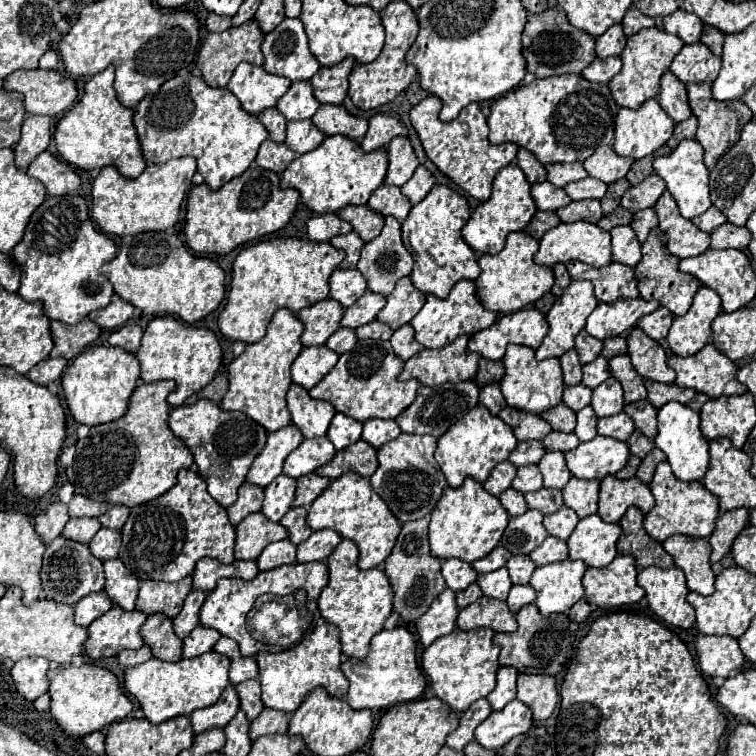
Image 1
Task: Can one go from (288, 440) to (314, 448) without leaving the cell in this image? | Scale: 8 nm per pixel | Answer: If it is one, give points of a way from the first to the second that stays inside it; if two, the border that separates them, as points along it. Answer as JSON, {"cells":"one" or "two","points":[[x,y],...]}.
{"cells":"two","points":[[282,474],[284,461],[286,461],[290,453],[293,453],[300,446],[300,443],[302,443],[302,441],[305,438]]}

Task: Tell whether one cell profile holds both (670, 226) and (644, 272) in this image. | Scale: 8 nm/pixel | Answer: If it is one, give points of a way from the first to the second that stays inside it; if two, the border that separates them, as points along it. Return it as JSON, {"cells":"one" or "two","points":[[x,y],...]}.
{"cells":"two","points":[[657,228],[666,235],[668,251],[681,260]]}

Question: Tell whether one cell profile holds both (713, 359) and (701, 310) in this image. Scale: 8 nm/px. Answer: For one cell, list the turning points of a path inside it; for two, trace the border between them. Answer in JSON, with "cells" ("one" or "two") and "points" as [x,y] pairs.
{"cells":"two","points":[[669,353],[687,357],[688,355],[694,355],[694,353],[697,353],[702,347],[711,342]]}

